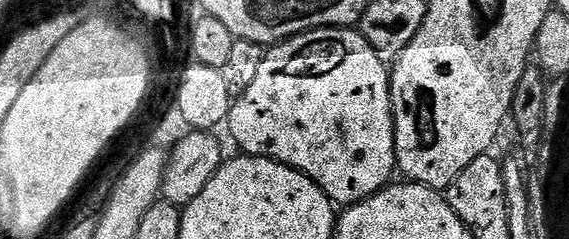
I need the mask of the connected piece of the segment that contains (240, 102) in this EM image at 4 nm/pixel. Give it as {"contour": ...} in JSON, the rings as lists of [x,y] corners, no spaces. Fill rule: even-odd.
{"contour":[[[319,27],[313,31],[290,37],[283,43],[269,46],[264,52],[262,66],[258,69],[254,81],[250,81],[250,85],[235,96],[232,112],[228,115],[226,130],[232,134],[233,141],[240,146],[239,150],[243,154],[273,159],[296,171],[301,171],[303,175],[310,176],[336,205],[351,205],[360,203],[363,199],[369,199],[370,196],[378,194],[379,191],[389,186],[398,171],[396,166],[396,122],[392,116],[390,71],[385,60],[381,59],[379,53],[368,44],[364,34],[352,27]]]}

